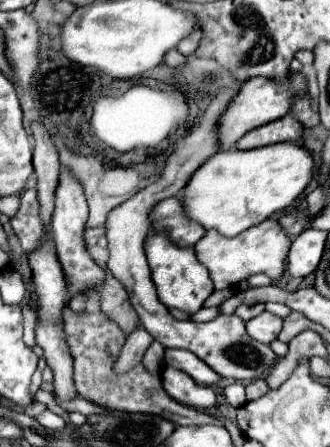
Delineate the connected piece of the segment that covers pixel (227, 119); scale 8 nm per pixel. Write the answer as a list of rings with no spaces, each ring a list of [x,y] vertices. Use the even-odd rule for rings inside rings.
[[[290,73],[288,83],[272,83],[270,79],[262,79],[262,77],[246,81],[242,85],[242,89],[238,91],[236,99],[232,99],[232,103],[228,103],[224,115],[220,115],[220,149],[228,149],[248,131],[252,131],[260,125],[266,125],[274,119],[280,119],[280,115],[288,113],[292,95],[300,93],[300,91],[306,91],[306,77],[302,73]]]

